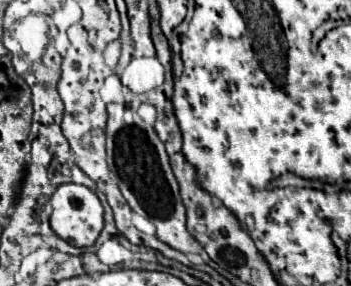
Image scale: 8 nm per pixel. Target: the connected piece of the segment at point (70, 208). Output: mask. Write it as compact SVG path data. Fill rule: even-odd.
M67 182L65 186L59 186L51 196L51 228L55 234L75 246L93 246L99 238L99 232L103 230L103 206L95 192L91 192L87 186Z

